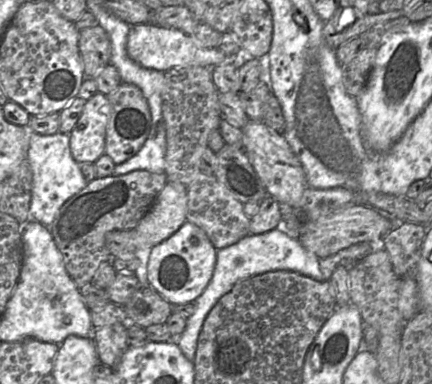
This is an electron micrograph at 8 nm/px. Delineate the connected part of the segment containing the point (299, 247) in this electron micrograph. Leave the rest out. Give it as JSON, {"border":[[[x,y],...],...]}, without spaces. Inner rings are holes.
{"border":[[[276,228],[263,234],[249,234],[237,243],[218,250],[212,279],[196,299],[195,312],[187,319],[185,330],[177,338],[177,344],[184,356],[193,362],[204,321],[222,296],[242,280],[275,270],[294,271],[319,282],[325,281],[320,269],[319,258],[308,251],[298,239],[290,237]]]}

